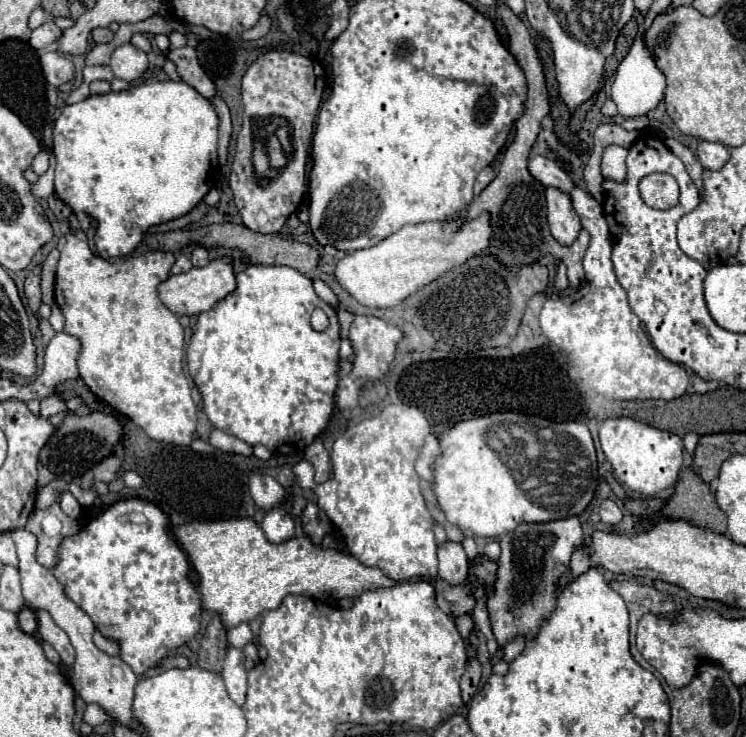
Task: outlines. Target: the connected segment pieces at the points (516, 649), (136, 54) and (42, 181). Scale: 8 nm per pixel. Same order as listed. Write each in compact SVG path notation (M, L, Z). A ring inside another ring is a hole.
M515 638L513 642L509 642L509 644L503 648L503 660L505 660L505 662L515 660L515 658L523 652L523 648L525 648L523 638Z
M123 44L119 46L113 56L111 56L111 72L115 78L121 78L121 80L127 80L127 82L133 82L137 78L143 76L143 72L147 70L147 54L131 44Z
M51 156L49 170L37 178L37 182L31 184L31 194L35 198L49 198L53 194L53 170L55 170L55 158Z

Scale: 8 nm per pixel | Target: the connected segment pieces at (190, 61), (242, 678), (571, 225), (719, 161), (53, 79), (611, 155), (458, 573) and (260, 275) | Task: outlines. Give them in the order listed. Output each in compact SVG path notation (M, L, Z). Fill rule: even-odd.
M191 46L175 48L175 50L171 50L169 58L177 64L177 72L183 78L183 82L193 86L205 98L215 96L215 84L211 82L211 78L199 66L199 60L195 56L195 48L191 48Z
M229 648L223 664L223 680L227 686L227 692L235 702L245 702L245 690L247 690L247 672L245 672L245 656L239 648Z
M547 188L545 194L551 234L561 246L571 246L581 230L581 222L571 206L571 198L567 198L567 194L555 188Z
M699 142L697 158L705 170L721 170L729 160L729 150L719 142Z
M53 50L53 52L43 52L41 58L41 68L43 68L43 74L45 74L45 80L51 84L51 86L61 86L65 82L69 82L73 76L75 76L75 70L73 70L73 62L69 60L69 56Z
M607 146L603 152L603 162L601 162L601 174L605 178L623 182L625 178L625 156L627 156L627 148L623 146Z
M447 542L439 546L439 578L451 586L463 586L469 578L469 560L461 544Z
M247 266L243 272L237 274L237 288L227 294L225 298L221 298L211 310L201 312L199 320L197 320L197 330L191 336L189 348L187 348L187 366L189 366L189 374L193 376L197 388L201 390L203 396L203 410L209 416L211 424L243 442L247 442L249 446L255 444L263 444L265 448L269 448L275 454L291 454L291 442L293 442L293 450L297 448L297 452L305 450L327 426L327 420L333 412L333 396L335 396L335 388L337 388L337 360L339 360L339 322L337 322L337 314L335 308L331 308L327 302L323 302L315 290L313 290L313 282L299 274L299 270L289 268L289 266ZM315 308L321 308L327 316L329 316L329 328L325 332L315 332L309 324L311 312Z

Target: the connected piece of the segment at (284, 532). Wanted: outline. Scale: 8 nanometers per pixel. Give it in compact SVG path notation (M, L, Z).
M283 504L275 510L271 510L263 522L261 522L261 530L263 534L267 536L269 542L273 544L281 544L281 542L287 542L295 536L295 522L293 518L289 516L289 504Z

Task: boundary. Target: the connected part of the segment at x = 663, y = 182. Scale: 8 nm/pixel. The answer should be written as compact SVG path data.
M669 174L641 178L639 192L645 204L659 208L659 210L667 210L675 206L675 202L679 200L679 186L675 178L671 178Z

